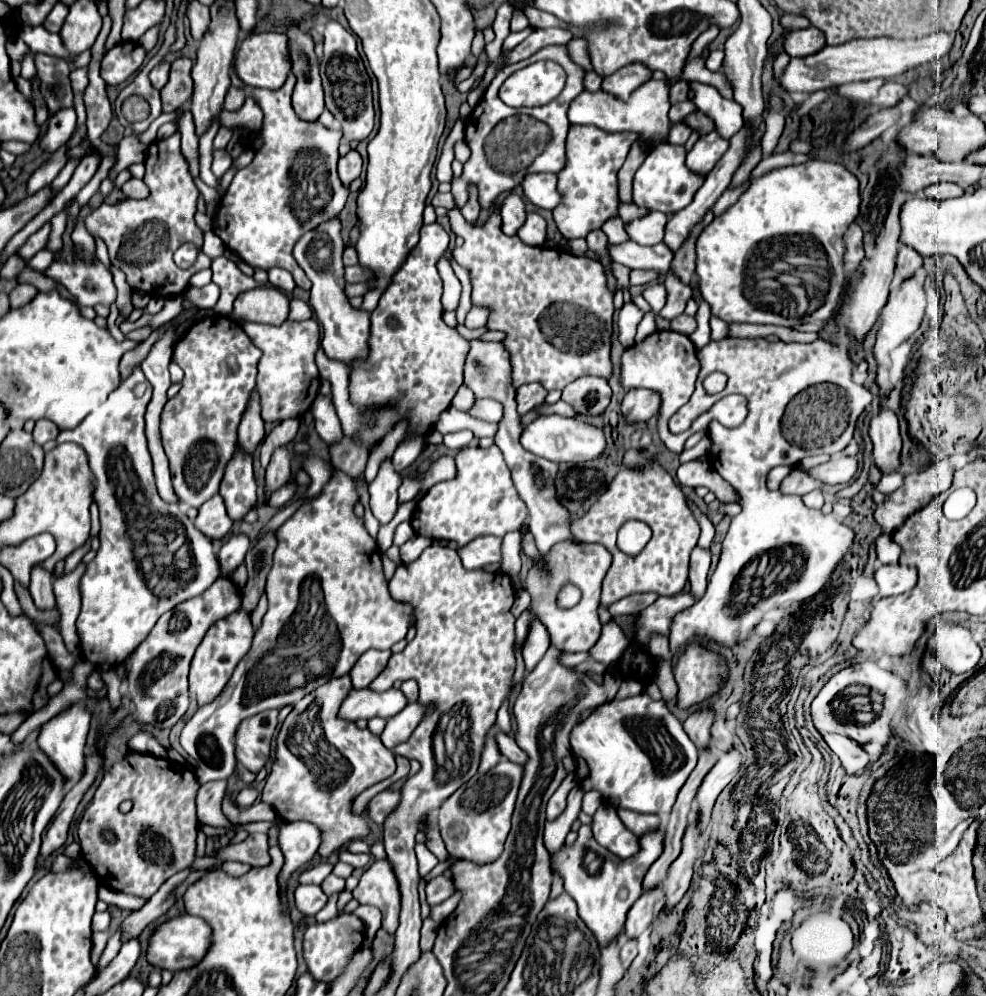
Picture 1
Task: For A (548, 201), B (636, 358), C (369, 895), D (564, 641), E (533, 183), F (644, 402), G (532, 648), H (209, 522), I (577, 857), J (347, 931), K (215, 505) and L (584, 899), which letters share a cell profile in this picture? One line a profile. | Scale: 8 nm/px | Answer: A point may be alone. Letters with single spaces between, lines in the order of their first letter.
A E
B
C
D
F
G
H K
I L
J

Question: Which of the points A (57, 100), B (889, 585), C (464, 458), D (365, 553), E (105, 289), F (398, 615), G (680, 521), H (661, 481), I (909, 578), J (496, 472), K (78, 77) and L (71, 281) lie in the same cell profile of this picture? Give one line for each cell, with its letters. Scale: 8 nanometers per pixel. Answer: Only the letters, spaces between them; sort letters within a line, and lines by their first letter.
A
B I
C J
D F
E L
G H
K

